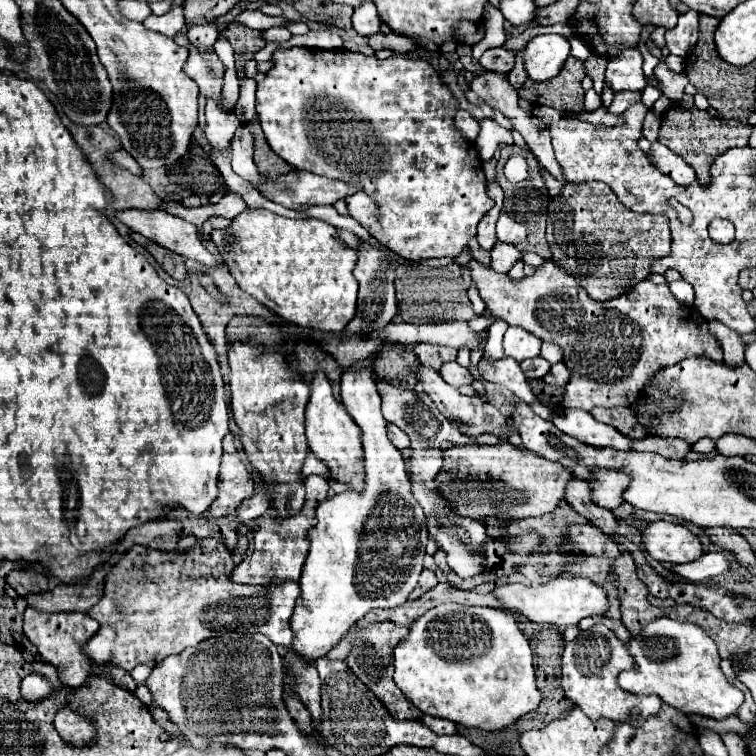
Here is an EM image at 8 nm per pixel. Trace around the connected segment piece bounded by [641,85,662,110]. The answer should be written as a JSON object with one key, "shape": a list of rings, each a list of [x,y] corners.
{"shape":[[[647,85],[642,91],[641,101],[648,106],[648,110],[652,108],[652,104],[661,96],[662,91],[658,88]]]}

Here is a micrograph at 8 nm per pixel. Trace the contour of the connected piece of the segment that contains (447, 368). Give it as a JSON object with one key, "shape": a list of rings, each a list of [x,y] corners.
{"shape":[[[446,362],[442,368],[440,368],[440,376],[452,384],[452,386],[462,386],[462,384],[472,384],[474,382],[474,374],[470,372],[470,368],[464,368],[460,366],[458,362]]]}

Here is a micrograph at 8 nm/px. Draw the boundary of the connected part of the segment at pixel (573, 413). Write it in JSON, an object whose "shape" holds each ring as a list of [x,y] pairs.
{"shape":[[[564,410],[560,414],[554,414],[552,420],[558,430],[590,446],[610,446],[616,450],[632,448],[632,438],[626,438],[624,434],[618,434],[618,430],[614,430],[612,426],[594,420],[592,414],[586,410]]]}

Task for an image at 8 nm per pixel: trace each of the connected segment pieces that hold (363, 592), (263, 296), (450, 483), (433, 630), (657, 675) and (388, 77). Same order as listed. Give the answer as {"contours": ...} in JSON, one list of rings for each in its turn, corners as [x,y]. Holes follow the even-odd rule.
{"contours":[[[[348,368],[342,374],[342,404],[346,406],[352,420],[362,430],[362,448],[364,448],[364,488],[358,492],[352,486],[348,486],[344,492],[324,500],[316,508],[318,524],[310,530],[310,550],[302,568],[300,576],[300,588],[302,594],[296,600],[294,614],[290,618],[290,626],[294,630],[294,652],[302,656],[306,662],[322,658],[328,654],[328,650],[338,644],[338,640],[358,622],[364,618],[370,610],[376,608],[398,608],[402,606],[410,592],[416,588],[422,562],[426,554],[426,540],[428,540],[428,528],[426,528],[426,516],[422,506],[412,494],[412,484],[404,466],[404,458],[398,448],[388,438],[386,432],[386,420],[380,410],[380,394],[374,386],[374,378],[370,370],[354,370]],[[394,546],[402,546],[410,558],[394,558],[394,556],[382,556],[392,554]]],[[[248,208],[238,214],[226,230],[212,230],[210,238],[216,244],[224,264],[228,264],[238,286],[286,322],[320,332],[342,332],[346,322],[354,316],[358,280],[352,270],[358,254],[340,240],[338,228],[332,224],[314,218],[284,218],[264,208]]],[[[510,442],[502,444],[454,444],[442,450],[442,470],[434,478],[434,486],[442,498],[456,504],[456,514],[474,518],[484,522],[486,518],[502,518],[502,520],[518,520],[518,518],[532,518],[552,512],[564,500],[566,482],[572,480],[570,470],[564,470],[562,464],[546,460],[536,452],[518,448]]],[[[440,604],[414,622],[410,634],[394,650],[394,682],[424,714],[444,718],[468,728],[500,730],[538,708],[542,694],[534,682],[532,652],[520,632],[516,616],[500,608]]],[[[658,618],[646,626],[642,638],[632,638],[628,652],[634,656],[634,668],[618,676],[622,690],[632,694],[656,694],[662,702],[684,714],[698,714],[714,720],[736,716],[744,702],[742,690],[732,686],[720,670],[720,656],[714,640],[696,624],[682,624],[670,618]]],[[[290,48],[290,50],[276,50],[272,58],[274,58],[274,68],[266,74],[266,78],[262,82],[258,82],[258,90],[256,90],[256,112],[258,112],[258,120],[262,124],[262,132],[270,144],[270,148],[298,170],[306,170],[306,172],[314,172],[318,176],[336,178],[336,180],[356,184],[358,192],[354,196],[348,196],[348,200],[346,200],[348,214],[356,222],[360,222],[380,244],[384,244],[392,252],[400,254],[402,258],[414,260],[414,262],[428,260],[428,258],[444,258],[444,256],[456,258],[462,252],[462,248],[476,236],[478,222],[494,206],[494,200],[490,200],[486,194],[486,178],[484,178],[484,170],[482,170],[482,160],[478,158],[474,144],[468,142],[454,126],[454,112],[458,110],[458,104],[452,98],[446,84],[436,74],[436,70],[424,60],[410,60],[410,58],[404,58],[398,54],[394,54],[386,60],[378,60],[376,56],[364,56],[358,52],[348,52],[344,48],[338,48],[338,50]]]]}

